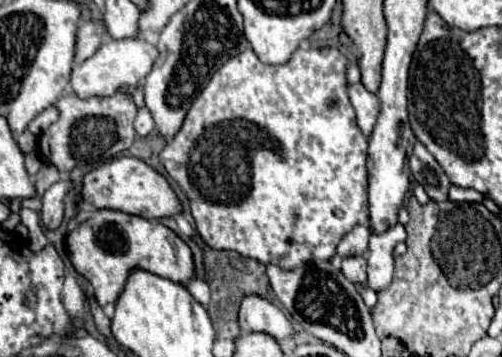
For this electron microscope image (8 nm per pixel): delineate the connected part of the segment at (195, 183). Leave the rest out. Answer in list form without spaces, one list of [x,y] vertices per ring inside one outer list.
[[[246,48],[242,54],[230,58],[208,82],[208,86],[198,94],[192,102],[182,128],[170,140],[166,140],[160,162],[164,164],[166,172],[178,182],[178,186],[186,192],[192,208],[192,216],[196,220],[196,228],[202,240],[214,250],[234,250],[242,256],[254,258],[262,264],[274,264],[282,270],[294,270],[296,266],[304,266],[304,262],[320,260],[328,262],[336,254],[336,246],[340,238],[352,230],[356,224],[368,226],[368,172],[366,172],[366,150],[368,138],[356,126],[356,114],[348,100],[348,82],[346,82],[346,68],[348,60],[338,48],[310,48],[310,50],[296,50],[290,62],[272,66],[260,62],[252,48]]]

